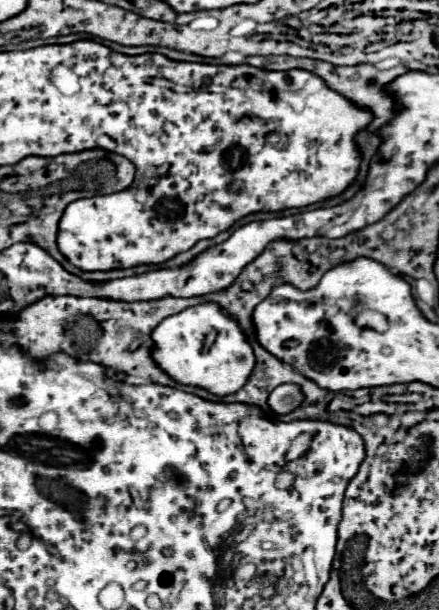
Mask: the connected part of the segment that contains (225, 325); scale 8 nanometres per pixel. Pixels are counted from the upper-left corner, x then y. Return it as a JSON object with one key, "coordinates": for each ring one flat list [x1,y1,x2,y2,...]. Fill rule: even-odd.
{"coordinates":[[200,303,164,319,154,329,152,339,154,361,174,381,182,385,196,385,216,395,230,395,238,391,246,383,246,377,250,377,250,369,254,369,256,363,252,345,248,343,238,321,222,313,222,307,216,303]]}

